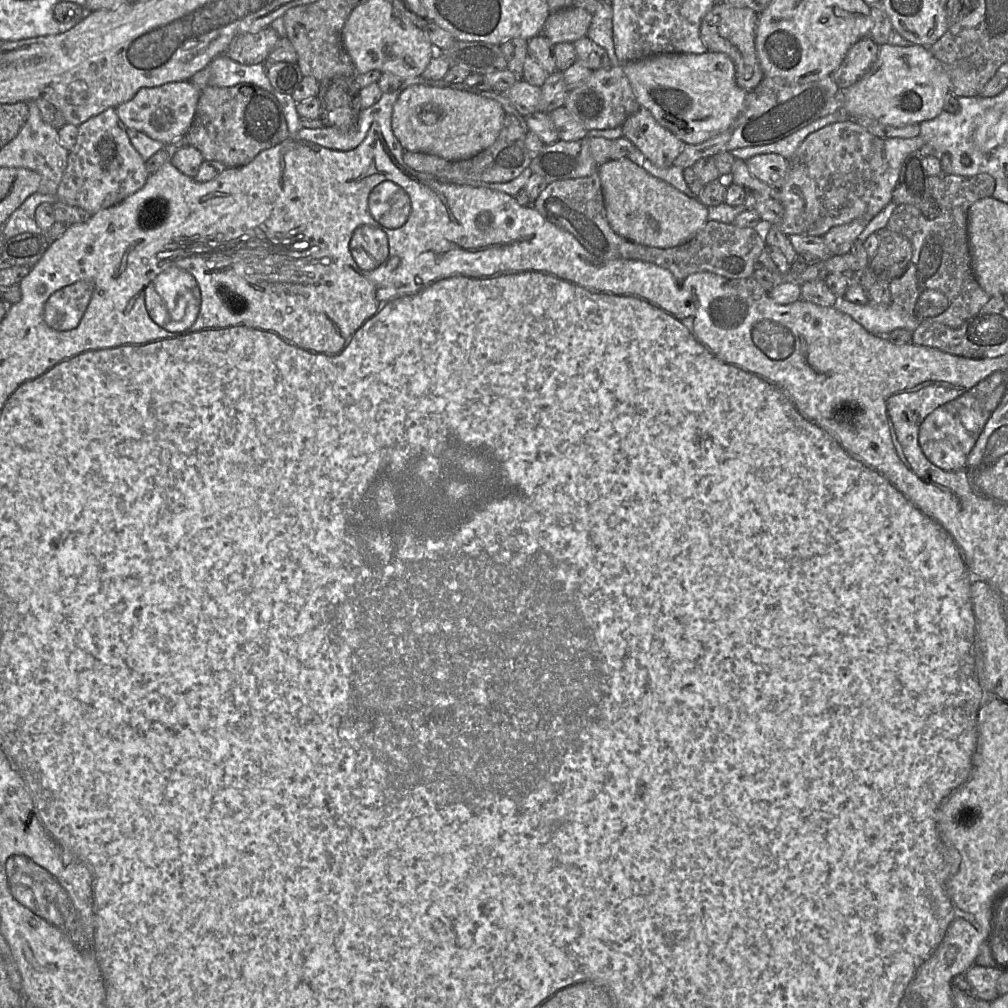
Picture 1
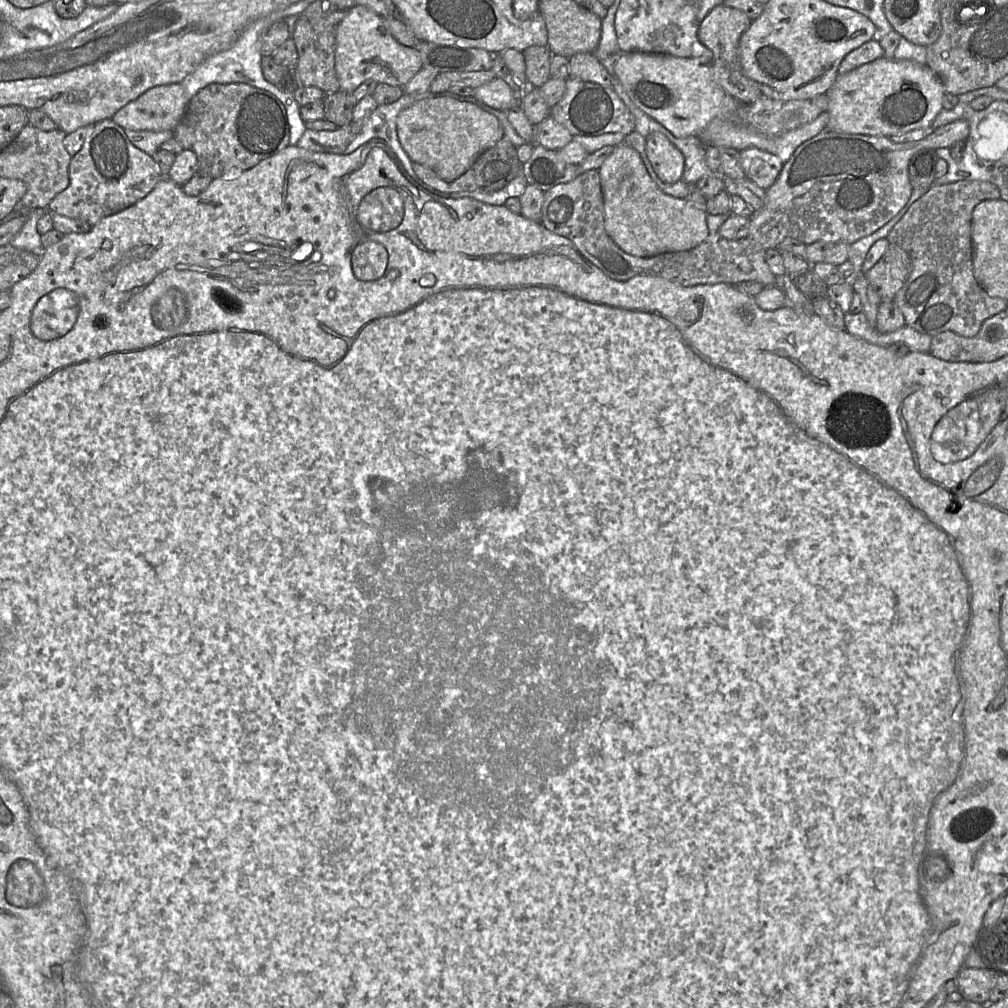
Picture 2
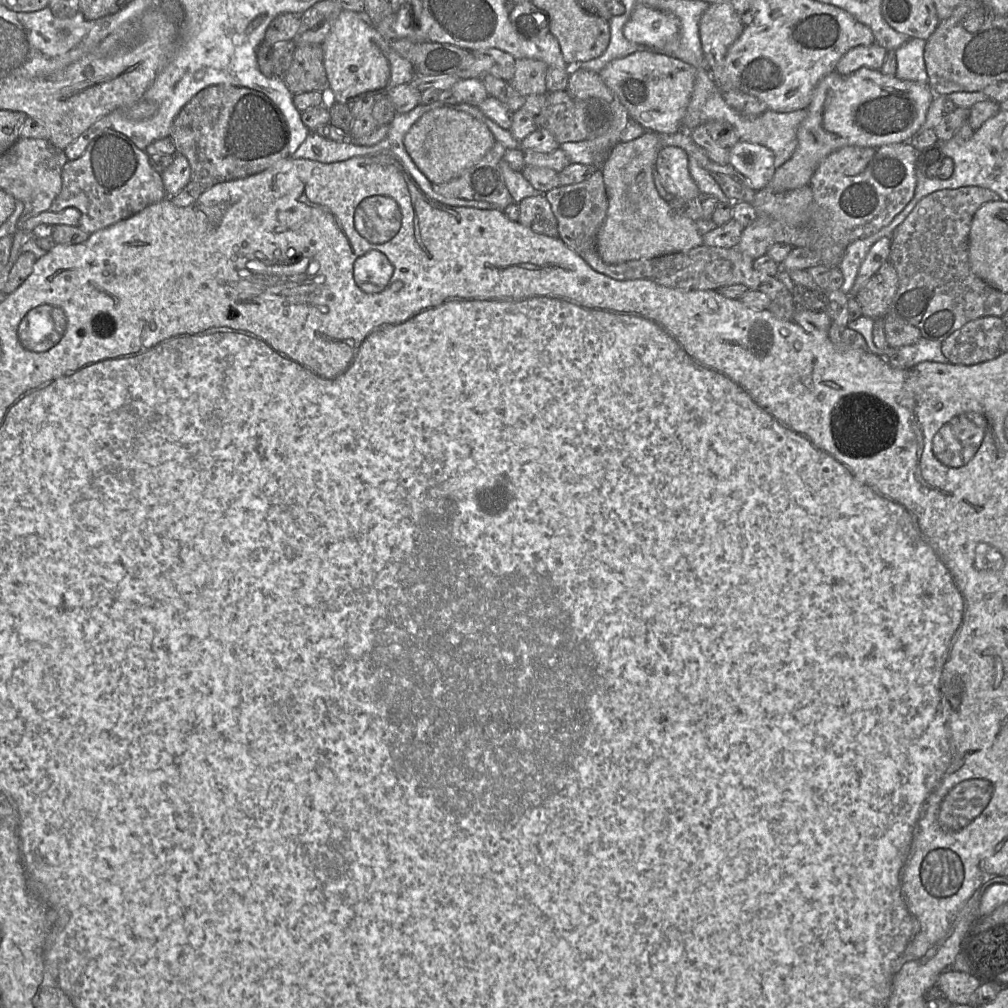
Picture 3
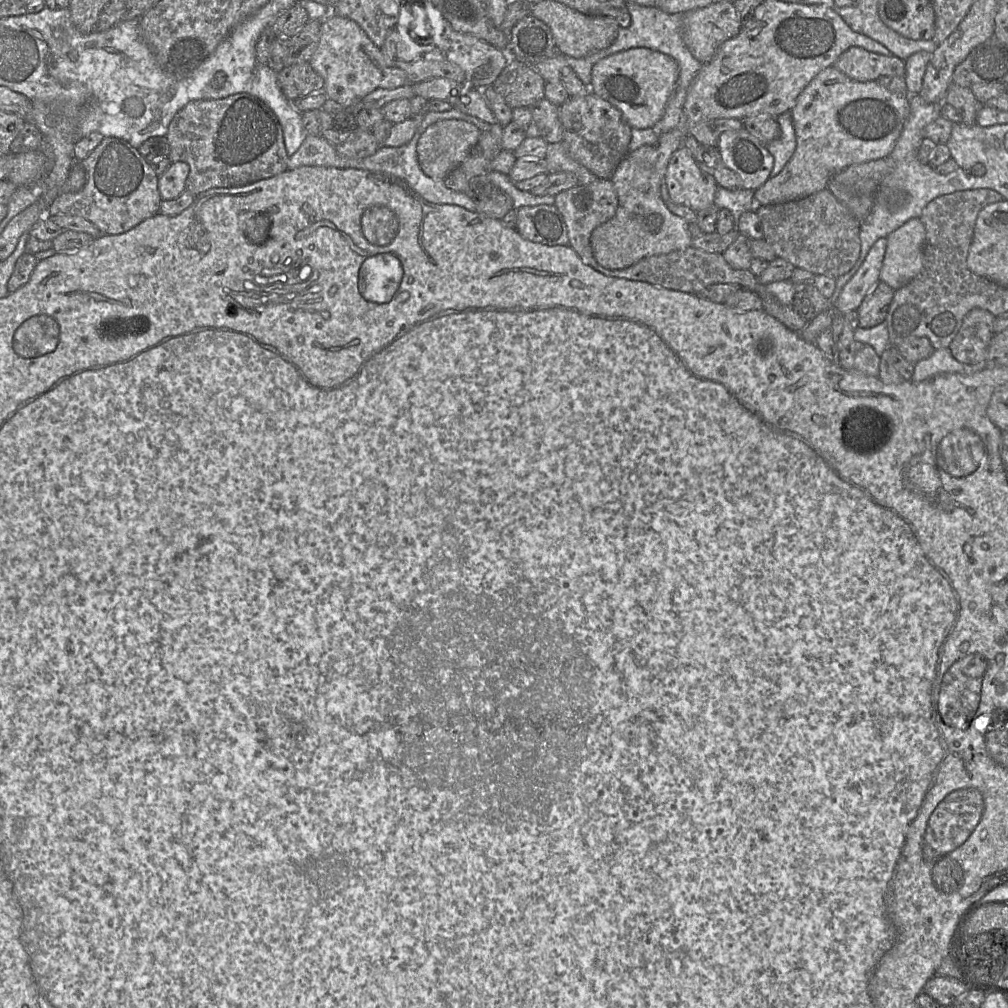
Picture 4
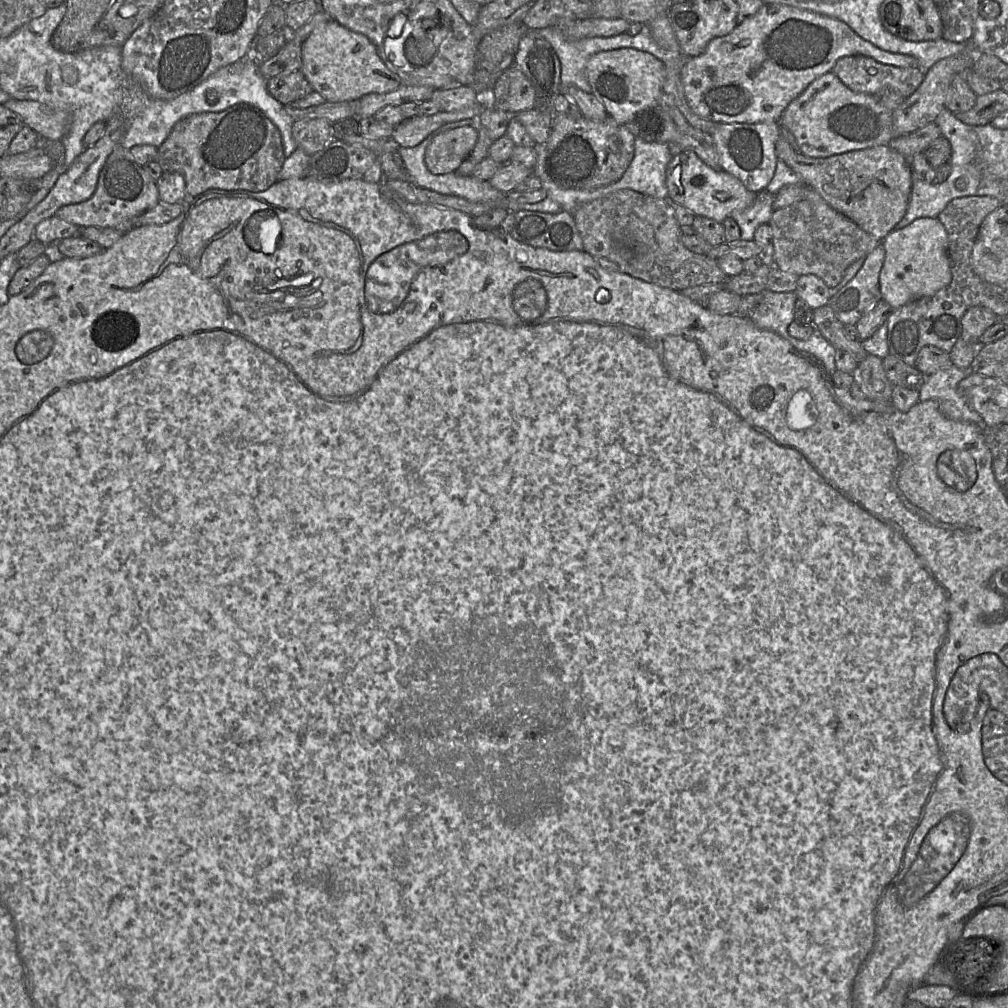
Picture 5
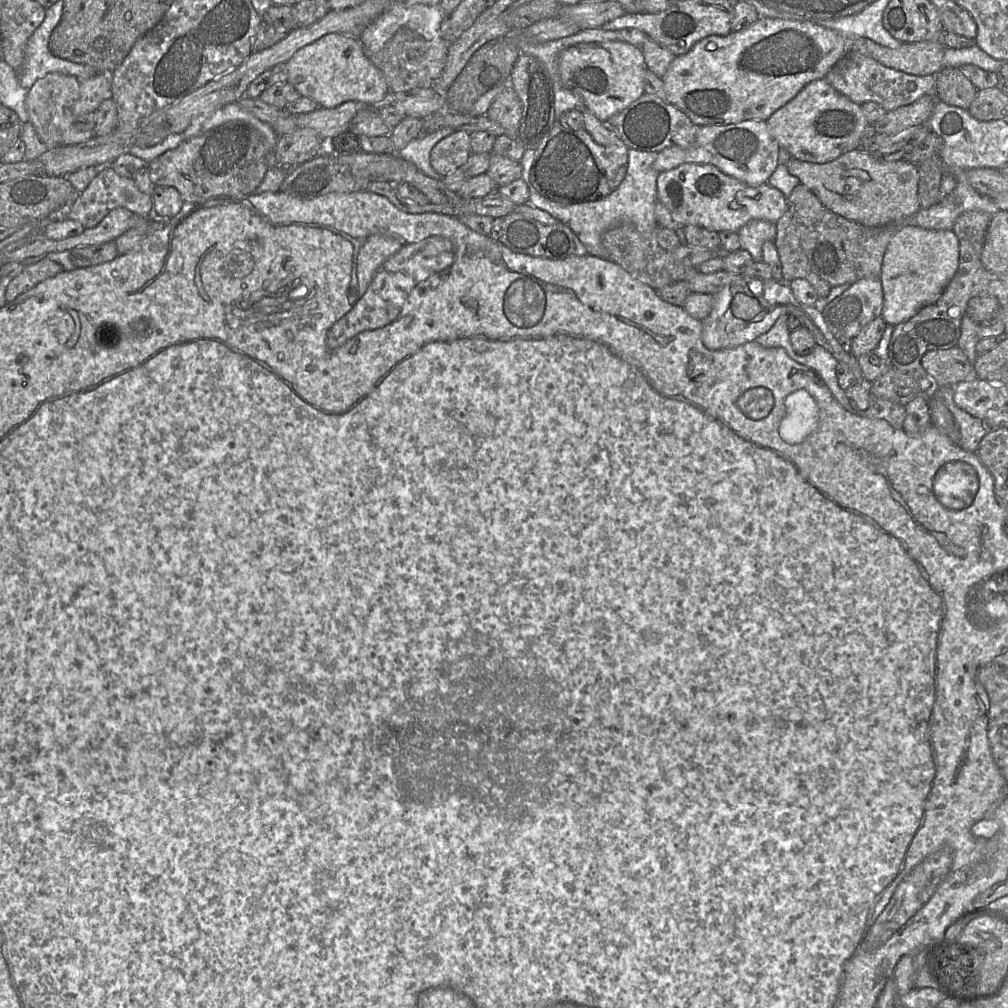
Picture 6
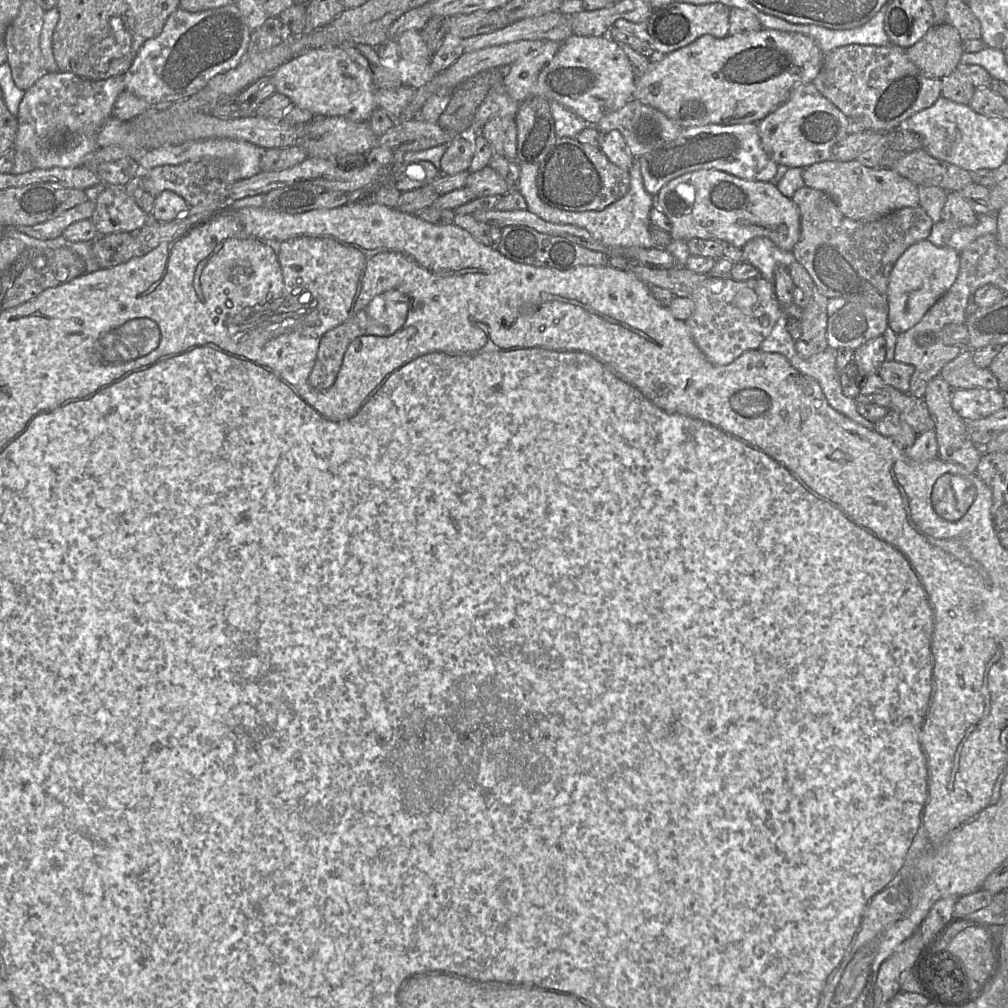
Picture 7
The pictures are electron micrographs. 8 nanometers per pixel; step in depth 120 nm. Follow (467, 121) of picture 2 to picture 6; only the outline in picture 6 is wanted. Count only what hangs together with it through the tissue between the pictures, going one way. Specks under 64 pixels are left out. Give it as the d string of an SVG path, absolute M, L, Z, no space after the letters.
M461 130L439 141L430 153L433 170L446 177L464 166L472 154L470 140L470 134Z

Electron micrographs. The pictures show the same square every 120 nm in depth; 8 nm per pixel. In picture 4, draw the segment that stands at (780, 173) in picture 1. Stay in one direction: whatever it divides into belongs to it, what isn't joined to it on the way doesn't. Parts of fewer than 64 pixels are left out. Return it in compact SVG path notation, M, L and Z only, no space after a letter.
M745 127L723 132L718 149L724 164L741 178L743 189L754 191L770 178L774 157Z

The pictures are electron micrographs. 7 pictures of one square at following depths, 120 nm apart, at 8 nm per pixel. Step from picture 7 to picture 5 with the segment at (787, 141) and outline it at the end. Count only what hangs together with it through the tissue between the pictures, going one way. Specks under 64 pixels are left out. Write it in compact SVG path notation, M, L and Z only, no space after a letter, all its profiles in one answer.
M832 71L815 79L783 111L779 125L794 136L797 149L807 157L826 158L874 146L888 146L893 139L892 112L882 106L874 95L850 90Z

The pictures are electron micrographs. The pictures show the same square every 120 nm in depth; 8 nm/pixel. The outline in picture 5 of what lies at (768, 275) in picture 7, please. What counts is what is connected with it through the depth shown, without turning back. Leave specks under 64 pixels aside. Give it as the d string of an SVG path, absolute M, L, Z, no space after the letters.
M765 189L757 193L749 207L731 214L740 228L740 239L752 241L757 227L769 223L774 211L773 200L774 195Z

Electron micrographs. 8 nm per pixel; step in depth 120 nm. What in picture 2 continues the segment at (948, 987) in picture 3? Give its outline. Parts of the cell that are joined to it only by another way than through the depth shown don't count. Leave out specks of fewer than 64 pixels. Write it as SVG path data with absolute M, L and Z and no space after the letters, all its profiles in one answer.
M962 968L954 980L967 1001L987 1005L997 974L1002 973L984 968Z

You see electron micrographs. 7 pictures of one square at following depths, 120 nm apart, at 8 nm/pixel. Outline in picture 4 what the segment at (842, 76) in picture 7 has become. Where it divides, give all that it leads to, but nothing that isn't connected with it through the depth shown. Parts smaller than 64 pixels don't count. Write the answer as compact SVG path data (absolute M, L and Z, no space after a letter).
M850 47L834 66L852 80L867 82L880 76L905 77L905 62L895 55L885 56L862 47Z

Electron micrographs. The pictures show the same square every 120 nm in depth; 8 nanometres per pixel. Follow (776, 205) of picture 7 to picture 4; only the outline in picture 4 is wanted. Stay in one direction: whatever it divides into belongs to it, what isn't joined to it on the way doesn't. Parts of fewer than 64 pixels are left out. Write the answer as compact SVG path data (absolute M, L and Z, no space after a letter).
M682 145L670 157L665 174L670 200L695 212L714 204L718 184L701 170L687 147Z

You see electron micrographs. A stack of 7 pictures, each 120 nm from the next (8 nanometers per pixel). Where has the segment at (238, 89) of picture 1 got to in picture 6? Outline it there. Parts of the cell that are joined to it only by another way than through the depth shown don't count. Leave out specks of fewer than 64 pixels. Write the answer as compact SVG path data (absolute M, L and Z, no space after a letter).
M254 115L232 120L201 135L183 141L178 147L164 152L148 163L150 177L156 186L176 188L184 202L202 203L216 197L242 198L254 193L270 167L276 166L274 148L277 137L271 128Z

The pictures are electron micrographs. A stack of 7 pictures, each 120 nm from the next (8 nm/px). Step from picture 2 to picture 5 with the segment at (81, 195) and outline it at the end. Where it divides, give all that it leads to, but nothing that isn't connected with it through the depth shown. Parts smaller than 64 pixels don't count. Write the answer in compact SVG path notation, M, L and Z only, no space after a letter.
M117 146L100 171L95 192L80 203L69 204L56 211L55 216L79 227L109 227L128 232L134 229L135 218L155 207L160 201L157 181L136 163L129 149Z

